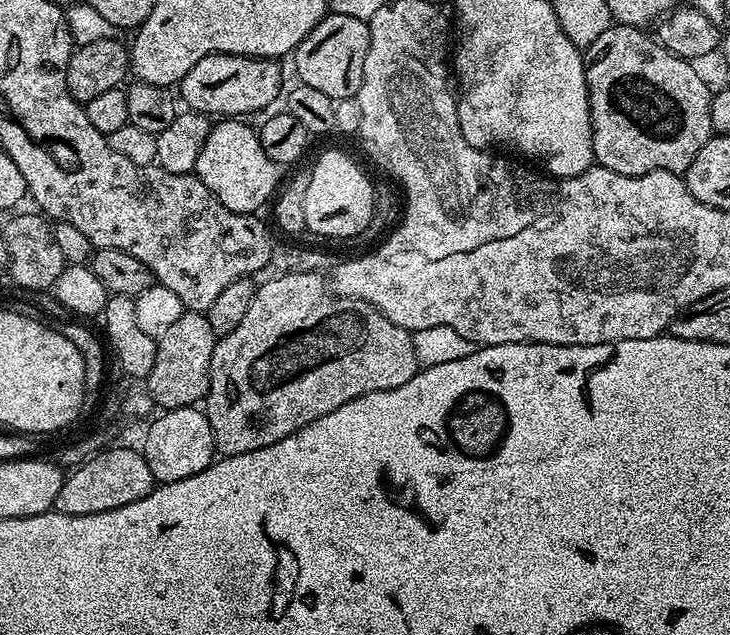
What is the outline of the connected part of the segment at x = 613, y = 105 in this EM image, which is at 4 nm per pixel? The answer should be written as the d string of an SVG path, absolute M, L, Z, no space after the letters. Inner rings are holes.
M616 22L606 30L606 34L602 34L598 38L598 42L594 42L586 49L584 73L586 74L588 101L590 102L590 118L592 119L592 154L599 167L609 168L618 174L626 174L627 176L641 176L651 172L683 174L690 166L690 162L694 162L694 154L698 154L698 150L702 150L702 146L708 140L708 137L713 135L712 123L710 122L710 102L712 101L713 89L708 88L707 82L700 77L700 72L696 69L698 67L693 61L675 56L670 50L664 48L658 39L651 35L648 37L646 33L648 32L643 27Z

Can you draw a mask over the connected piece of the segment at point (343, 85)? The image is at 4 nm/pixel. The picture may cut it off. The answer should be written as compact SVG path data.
M329 11L328 15L302 38L296 47L296 72L299 83L314 86L331 100L351 100L362 86L362 66L366 66L366 50L370 50L370 30L367 20L350 18L350 14Z

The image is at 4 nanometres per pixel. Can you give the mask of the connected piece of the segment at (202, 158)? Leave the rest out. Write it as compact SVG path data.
M224 118L212 124L210 134L206 138L206 146L202 146L202 154L198 154L195 175L231 212L256 214L264 203L277 195L276 172L278 165L262 150L262 142L255 127L244 124L240 118Z

